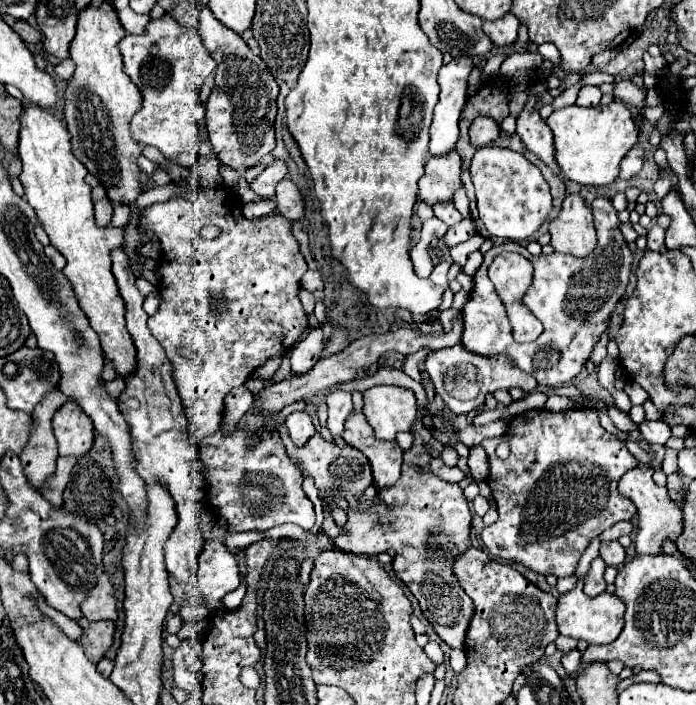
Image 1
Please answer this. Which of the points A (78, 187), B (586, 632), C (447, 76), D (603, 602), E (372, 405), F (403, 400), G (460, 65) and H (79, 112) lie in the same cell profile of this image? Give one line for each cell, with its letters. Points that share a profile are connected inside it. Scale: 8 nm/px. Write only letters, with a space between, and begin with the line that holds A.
A
B D
C G
E F
H

